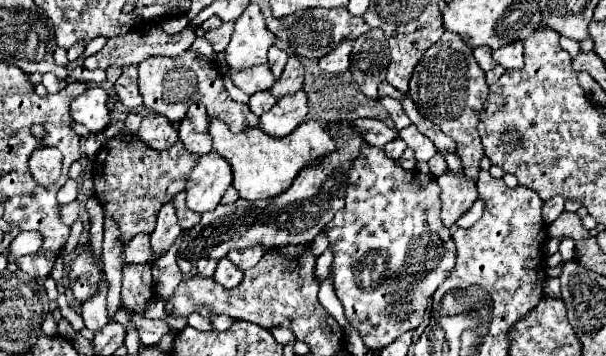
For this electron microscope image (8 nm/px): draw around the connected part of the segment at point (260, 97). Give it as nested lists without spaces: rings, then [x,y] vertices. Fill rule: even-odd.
[[[265,90],[265,92],[255,92],[255,94],[249,98],[247,106],[249,106],[251,112],[259,118],[259,116],[261,116],[263,112],[267,112],[275,102],[277,102],[277,98],[273,98],[273,96]]]

